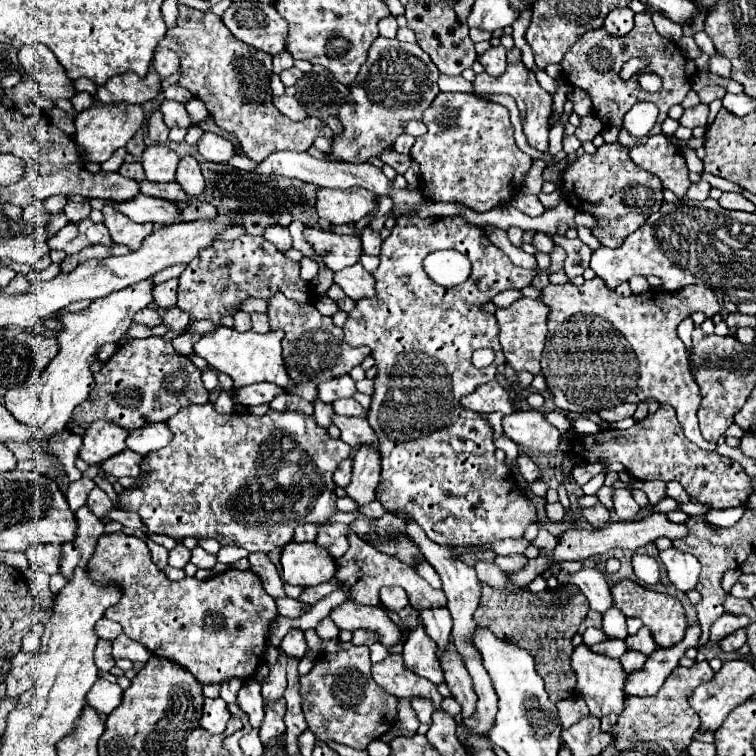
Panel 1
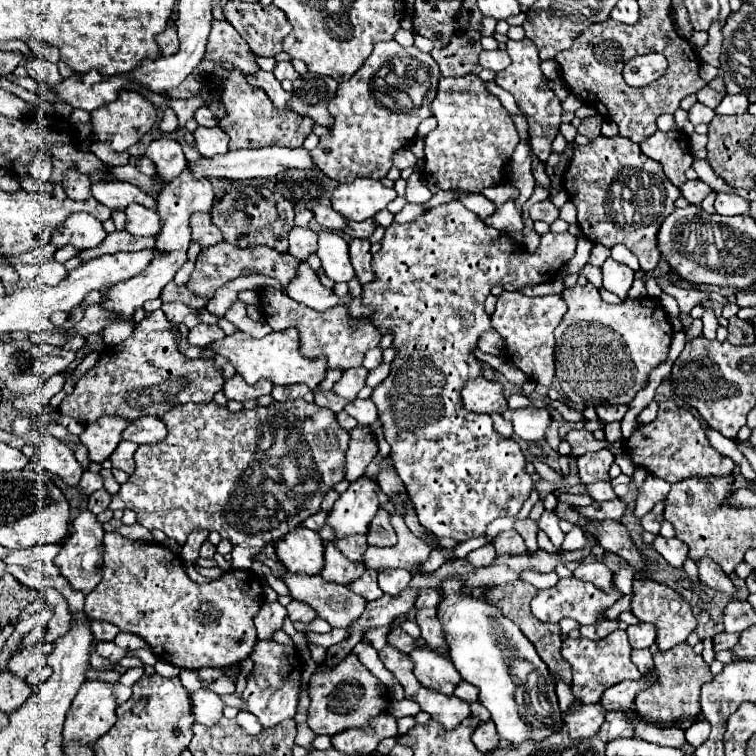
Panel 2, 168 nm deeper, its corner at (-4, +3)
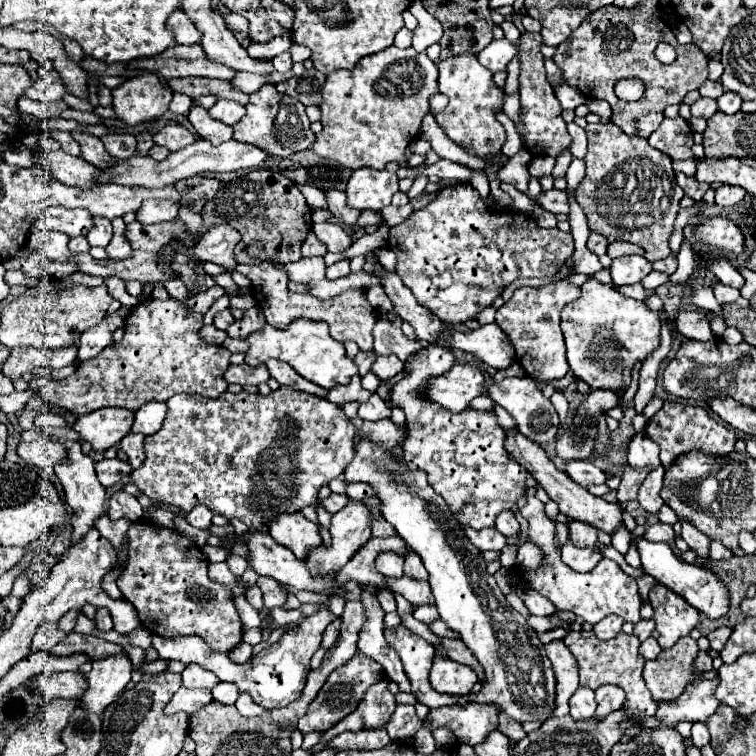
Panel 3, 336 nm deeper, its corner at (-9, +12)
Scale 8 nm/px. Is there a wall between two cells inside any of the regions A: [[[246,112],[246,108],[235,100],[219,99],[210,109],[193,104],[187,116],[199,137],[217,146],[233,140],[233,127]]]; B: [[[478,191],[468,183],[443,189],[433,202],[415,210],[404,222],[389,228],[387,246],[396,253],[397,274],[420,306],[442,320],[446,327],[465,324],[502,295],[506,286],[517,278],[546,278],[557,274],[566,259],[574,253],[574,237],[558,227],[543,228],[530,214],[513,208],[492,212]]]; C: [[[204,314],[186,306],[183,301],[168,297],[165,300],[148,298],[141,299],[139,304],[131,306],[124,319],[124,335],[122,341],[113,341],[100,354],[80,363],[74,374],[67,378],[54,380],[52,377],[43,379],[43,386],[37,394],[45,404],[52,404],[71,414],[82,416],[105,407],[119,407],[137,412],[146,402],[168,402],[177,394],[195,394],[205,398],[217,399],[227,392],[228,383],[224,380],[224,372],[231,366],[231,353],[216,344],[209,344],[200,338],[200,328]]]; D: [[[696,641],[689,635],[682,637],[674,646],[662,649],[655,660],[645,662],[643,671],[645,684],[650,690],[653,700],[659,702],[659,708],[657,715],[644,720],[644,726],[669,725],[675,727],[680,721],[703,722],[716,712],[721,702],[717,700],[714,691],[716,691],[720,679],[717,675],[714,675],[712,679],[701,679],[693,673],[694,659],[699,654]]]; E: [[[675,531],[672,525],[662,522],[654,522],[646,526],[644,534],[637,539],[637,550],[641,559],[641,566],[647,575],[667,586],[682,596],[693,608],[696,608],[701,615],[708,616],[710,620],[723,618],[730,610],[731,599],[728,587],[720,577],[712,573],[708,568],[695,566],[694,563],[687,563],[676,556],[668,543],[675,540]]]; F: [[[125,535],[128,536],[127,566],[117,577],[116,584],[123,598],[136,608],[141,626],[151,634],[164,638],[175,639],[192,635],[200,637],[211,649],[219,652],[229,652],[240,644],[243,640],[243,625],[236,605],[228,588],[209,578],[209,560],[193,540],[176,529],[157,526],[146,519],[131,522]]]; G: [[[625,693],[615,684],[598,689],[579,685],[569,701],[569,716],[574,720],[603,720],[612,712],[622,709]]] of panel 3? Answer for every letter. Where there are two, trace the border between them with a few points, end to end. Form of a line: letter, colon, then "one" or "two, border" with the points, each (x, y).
A: two, border (209, 109), (208, 112), (214, 118), (233, 126)
B: one
C: one
D: two, border (699, 679), (690, 683), (674, 700), (661, 701), (659, 703)
E: two, border (641, 537), (649, 541), (665, 541), (667, 543)
F: one
G: two, border (595, 689), (594, 700), (596, 702), (596, 709), (592, 714), (593, 718)

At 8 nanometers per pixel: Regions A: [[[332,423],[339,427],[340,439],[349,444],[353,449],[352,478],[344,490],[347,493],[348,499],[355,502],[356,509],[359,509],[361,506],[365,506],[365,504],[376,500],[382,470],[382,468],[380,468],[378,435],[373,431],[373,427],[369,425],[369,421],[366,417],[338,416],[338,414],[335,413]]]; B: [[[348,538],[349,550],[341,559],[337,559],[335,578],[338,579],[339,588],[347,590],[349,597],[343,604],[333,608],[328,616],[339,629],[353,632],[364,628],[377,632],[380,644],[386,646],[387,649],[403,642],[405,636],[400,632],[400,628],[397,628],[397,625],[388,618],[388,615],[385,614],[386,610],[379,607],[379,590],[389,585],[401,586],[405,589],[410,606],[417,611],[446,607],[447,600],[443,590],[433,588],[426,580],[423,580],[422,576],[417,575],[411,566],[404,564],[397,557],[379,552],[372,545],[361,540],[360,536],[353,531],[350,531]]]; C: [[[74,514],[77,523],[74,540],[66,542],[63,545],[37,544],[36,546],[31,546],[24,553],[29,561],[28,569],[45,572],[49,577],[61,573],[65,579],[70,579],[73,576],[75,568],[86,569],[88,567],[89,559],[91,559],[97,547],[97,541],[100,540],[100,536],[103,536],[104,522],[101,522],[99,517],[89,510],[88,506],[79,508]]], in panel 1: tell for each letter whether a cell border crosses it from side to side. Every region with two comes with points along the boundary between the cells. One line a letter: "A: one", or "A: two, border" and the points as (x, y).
A: two, border (353, 450), (361, 445), (369, 444), (379, 453)
B: two, border (347, 599), (362, 604), (378, 605)
C: two, border (61, 545), (58, 560), (60, 572)

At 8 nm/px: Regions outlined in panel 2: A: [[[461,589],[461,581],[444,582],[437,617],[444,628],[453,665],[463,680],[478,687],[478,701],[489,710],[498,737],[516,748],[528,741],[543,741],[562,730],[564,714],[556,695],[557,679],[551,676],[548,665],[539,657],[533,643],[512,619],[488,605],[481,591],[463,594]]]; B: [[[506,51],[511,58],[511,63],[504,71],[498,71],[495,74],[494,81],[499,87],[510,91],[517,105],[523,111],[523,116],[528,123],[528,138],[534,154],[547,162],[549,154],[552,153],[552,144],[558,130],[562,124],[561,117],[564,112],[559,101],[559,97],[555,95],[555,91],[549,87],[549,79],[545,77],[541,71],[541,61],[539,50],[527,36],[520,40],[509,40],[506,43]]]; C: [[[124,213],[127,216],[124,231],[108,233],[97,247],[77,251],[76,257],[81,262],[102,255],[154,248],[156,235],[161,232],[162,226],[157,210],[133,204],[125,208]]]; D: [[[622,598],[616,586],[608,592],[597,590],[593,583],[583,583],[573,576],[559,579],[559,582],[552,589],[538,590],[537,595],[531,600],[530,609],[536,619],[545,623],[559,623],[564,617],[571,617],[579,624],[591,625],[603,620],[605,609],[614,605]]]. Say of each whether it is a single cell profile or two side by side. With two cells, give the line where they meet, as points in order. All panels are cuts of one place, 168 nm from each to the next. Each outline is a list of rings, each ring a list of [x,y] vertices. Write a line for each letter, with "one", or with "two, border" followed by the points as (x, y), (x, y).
A: one
B: one
C: two, border (124, 231), (135, 235), (152, 235), (155, 237)
D: one

